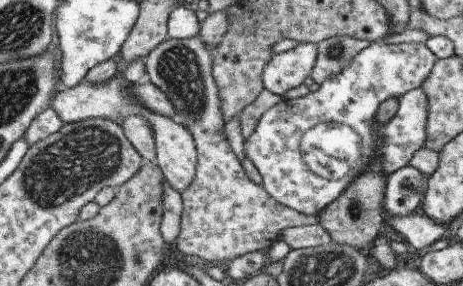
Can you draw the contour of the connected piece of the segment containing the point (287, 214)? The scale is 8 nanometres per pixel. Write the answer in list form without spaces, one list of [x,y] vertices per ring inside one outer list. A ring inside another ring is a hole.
[[[197,37],[188,39],[165,38],[144,56],[144,80],[161,89],[169,102],[173,104],[177,119],[190,133],[196,148],[196,167],[193,180],[180,192],[182,209],[179,230],[174,240],[174,248],[183,256],[195,256],[201,260],[231,260],[253,251],[265,250],[280,230],[301,225],[317,224],[315,215],[302,215],[271,198],[261,185],[253,184],[247,179],[241,164],[233,155],[223,134],[224,122],[220,113],[220,98],[212,77],[212,57],[202,40]]]

